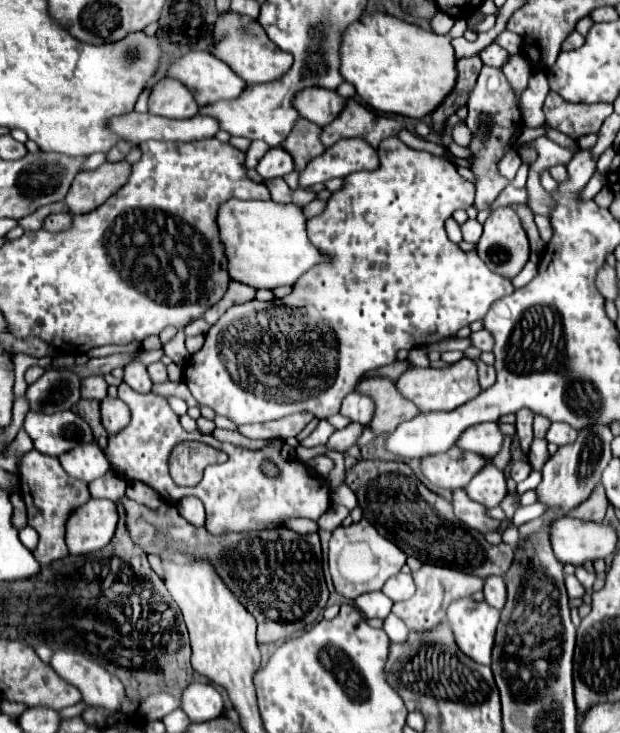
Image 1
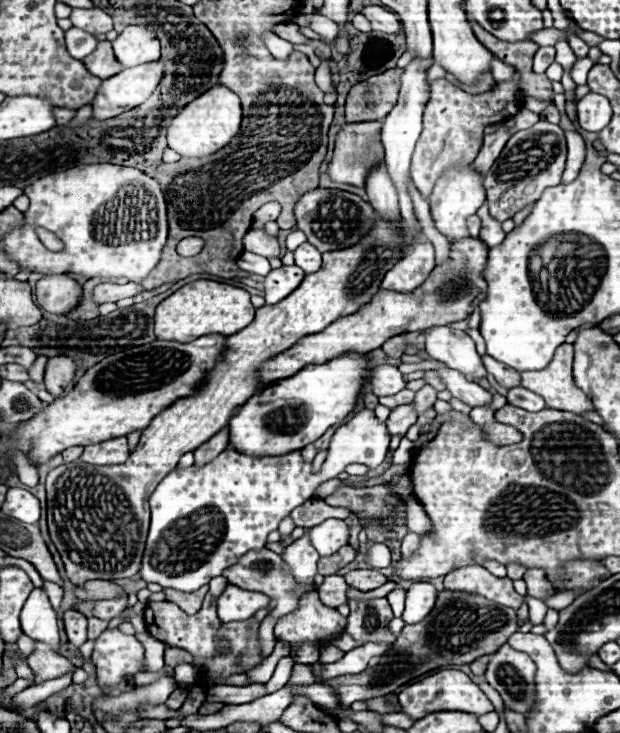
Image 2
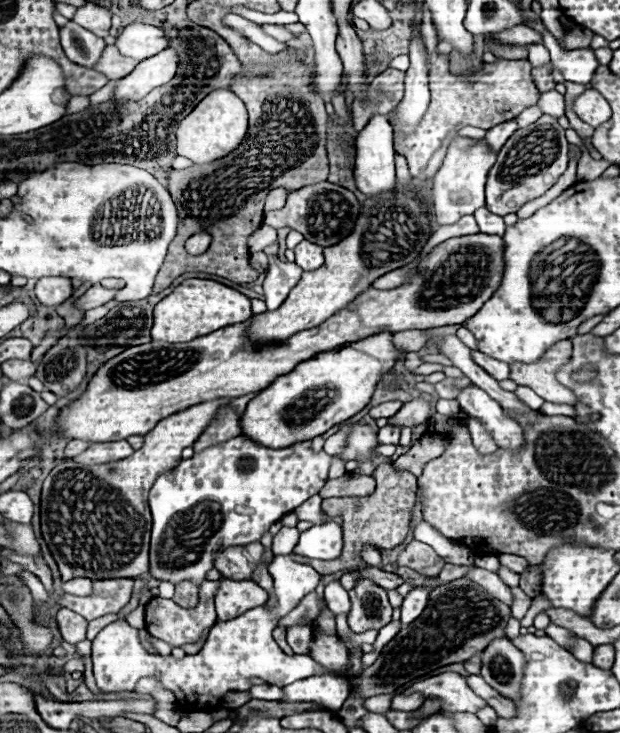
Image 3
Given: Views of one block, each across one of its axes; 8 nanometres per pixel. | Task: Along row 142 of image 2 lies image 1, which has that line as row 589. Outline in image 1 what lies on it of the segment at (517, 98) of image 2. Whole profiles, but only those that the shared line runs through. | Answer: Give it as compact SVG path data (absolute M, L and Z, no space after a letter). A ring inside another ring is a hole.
M422 564L420 570L412 572L414 582L416 582L416 594L406 600L406 602L396 602L392 612L396 616L400 616L404 620L404 624L412 630L424 632L424 630L432 630L436 624L440 624L444 620L446 608L452 600L456 598L464 598L464 596L472 596L474 592L482 590L484 580L478 576L470 576L464 572L456 572L444 566L432 566L432 564Z

